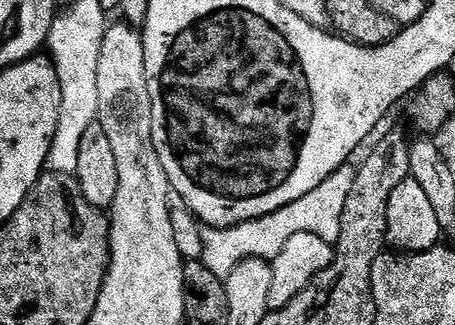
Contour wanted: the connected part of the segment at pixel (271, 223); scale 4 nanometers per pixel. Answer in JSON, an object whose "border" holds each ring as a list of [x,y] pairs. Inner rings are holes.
{"border":[[[354,163],[342,164],[334,174],[325,178],[325,182],[321,182],[321,186],[317,186],[317,190],[309,190],[305,198],[297,198],[297,202],[289,202],[289,206],[273,210],[273,214],[265,214],[256,220],[228,228],[201,227],[204,266],[213,270],[213,274],[225,278],[242,260],[257,258],[270,262],[277,254],[281,254],[285,242],[289,242],[293,234],[317,234],[317,238],[334,246],[341,234],[341,214],[345,214],[345,201],[349,199],[349,190],[353,190],[355,170]]]}

